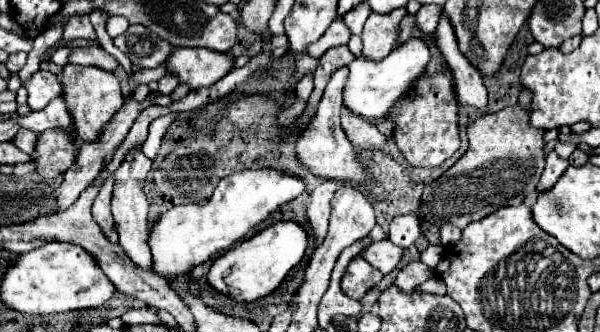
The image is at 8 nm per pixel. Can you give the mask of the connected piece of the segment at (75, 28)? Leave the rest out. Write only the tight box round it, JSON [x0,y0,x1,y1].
[63,16,101,46]

